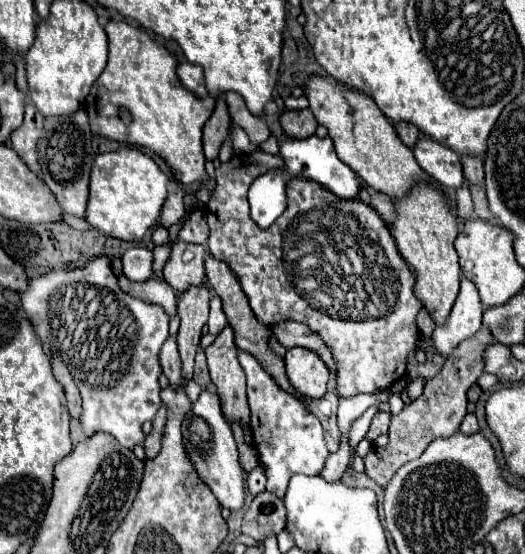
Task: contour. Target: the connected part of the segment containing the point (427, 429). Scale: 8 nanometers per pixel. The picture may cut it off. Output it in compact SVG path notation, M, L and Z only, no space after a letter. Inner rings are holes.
M482 324L482 328L478 330L478 336L464 340L462 346L458 344L456 352L450 352L450 356L448 356L446 364L442 366L442 370L438 372L438 376L434 376L432 380L426 382L422 396L416 398L410 406L406 406L398 416L392 416L388 446L386 448L372 446L368 456L364 458L366 474L378 486L384 488L392 480L392 476L398 472L398 468L402 468L406 462L418 458L432 440L448 438L450 434L458 432L460 422L466 416L466 404L468 404L466 392L482 376L482 348L486 348L486 344L494 344L494 336Z

